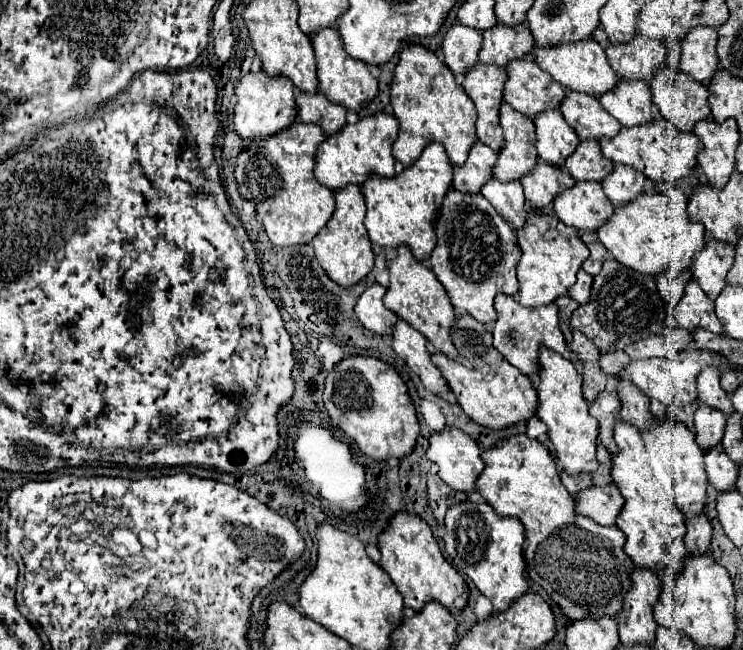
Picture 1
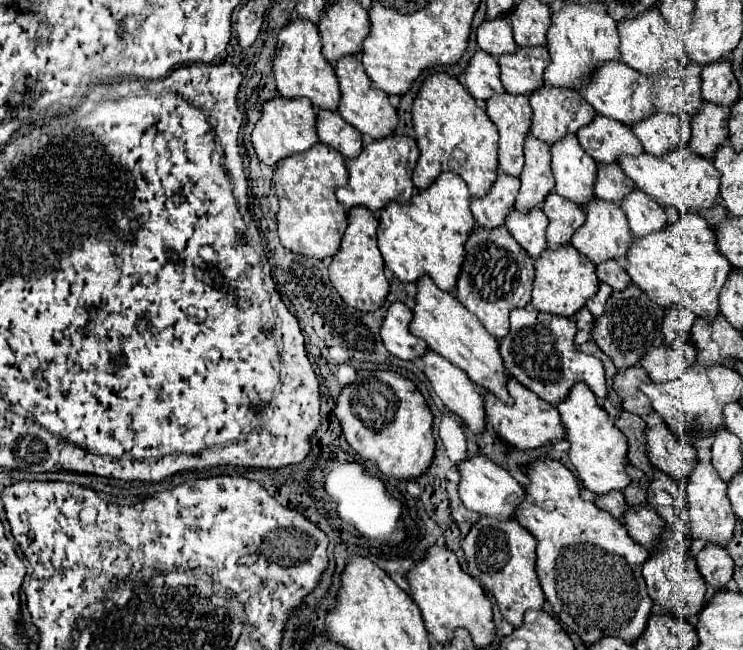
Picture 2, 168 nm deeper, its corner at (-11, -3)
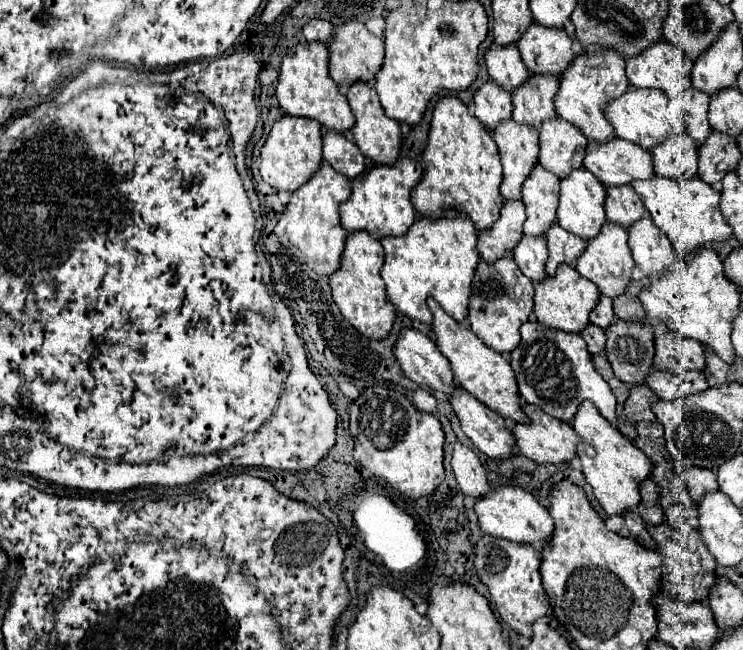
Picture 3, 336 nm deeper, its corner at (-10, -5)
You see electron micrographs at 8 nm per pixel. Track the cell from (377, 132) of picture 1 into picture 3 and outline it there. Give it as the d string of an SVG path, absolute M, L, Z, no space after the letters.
M399 158L395 166L373 166L367 174L353 180L351 198L341 204L341 224L347 232L365 230L377 240L385 236L403 236L415 222L415 208L411 204L411 190L423 178L423 168L417 160Z

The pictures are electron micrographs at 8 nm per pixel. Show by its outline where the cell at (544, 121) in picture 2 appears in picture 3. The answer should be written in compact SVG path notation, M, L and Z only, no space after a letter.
M563 118L547 120L539 126L539 164L549 168L559 180L567 176L567 172L583 166L583 156L587 150L587 138Z

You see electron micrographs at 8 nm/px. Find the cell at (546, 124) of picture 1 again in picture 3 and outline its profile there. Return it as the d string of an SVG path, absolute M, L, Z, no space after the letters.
M585 168L573 170L565 180L561 180L561 198L559 198L559 210L557 210L557 224L565 228L567 232L583 238L593 240L601 226L605 224L605 186Z

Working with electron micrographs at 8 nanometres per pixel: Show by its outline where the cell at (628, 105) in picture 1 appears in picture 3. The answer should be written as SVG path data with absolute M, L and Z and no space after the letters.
M689 134L669 138L663 146L651 150L655 174L667 176L671 180L689 180L697 174L699 158L697 144Z

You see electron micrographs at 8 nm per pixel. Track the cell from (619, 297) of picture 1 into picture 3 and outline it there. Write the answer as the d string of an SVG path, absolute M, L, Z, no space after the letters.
M619 320L605 334L605 352L615 376L629 386L645 384L647 372L653 368L653 324Z

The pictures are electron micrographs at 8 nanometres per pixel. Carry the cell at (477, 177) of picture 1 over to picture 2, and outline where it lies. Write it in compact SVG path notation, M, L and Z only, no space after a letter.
M498 172L494 186L488 190L484 198L472 196L470 210L474 214L474 220L486 228L504 224L504 216L508 214L508 208L514 204L518 188L520 188L518 178Z

